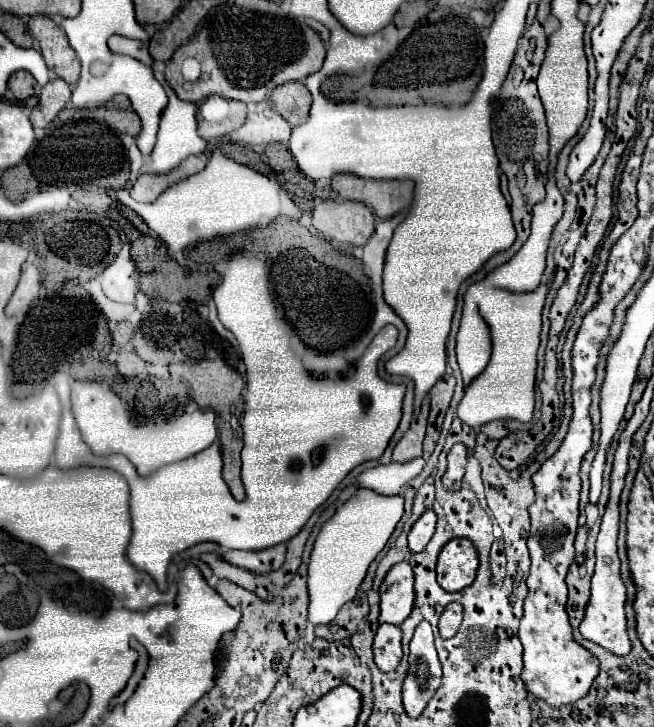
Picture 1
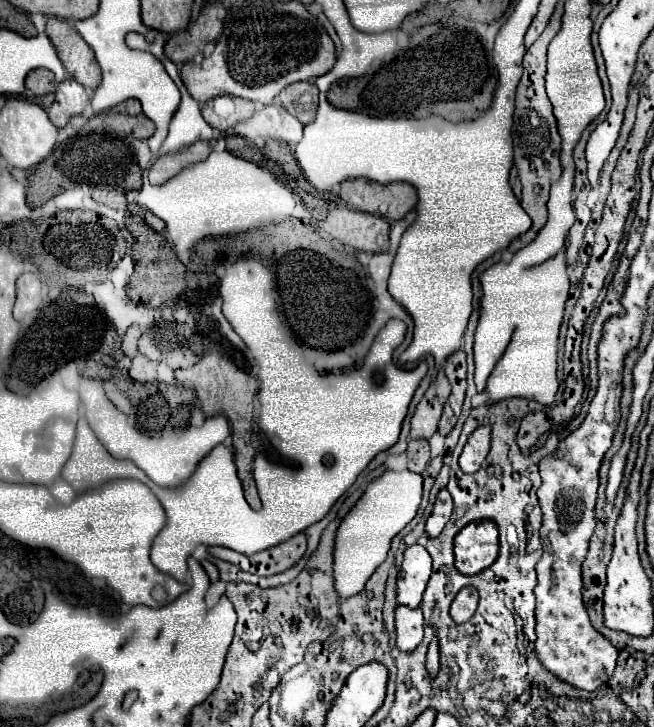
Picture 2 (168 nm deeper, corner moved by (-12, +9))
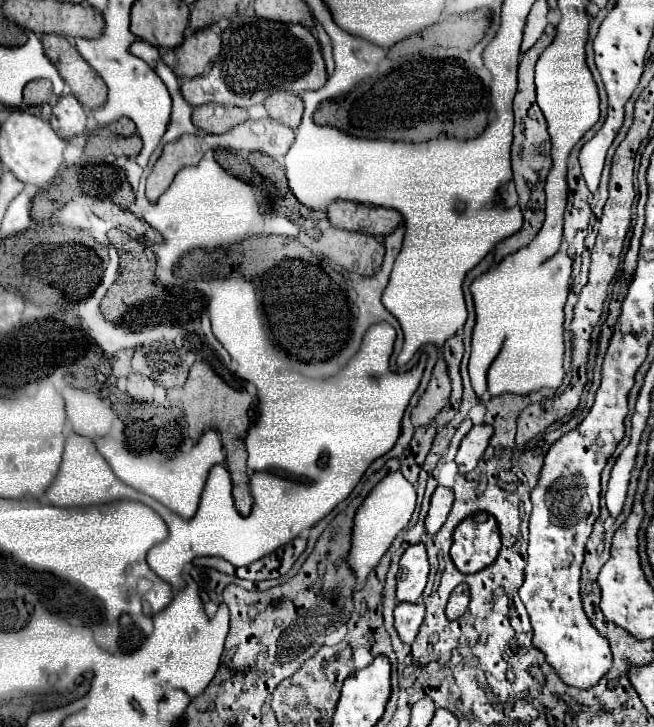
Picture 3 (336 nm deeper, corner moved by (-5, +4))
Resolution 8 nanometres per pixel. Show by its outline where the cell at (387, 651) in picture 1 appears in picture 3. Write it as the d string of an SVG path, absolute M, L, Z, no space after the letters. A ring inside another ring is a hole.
M399 604L395 608L395 628L399 632L399 638L407 644L411 644L419 632L419 626L425 618L425 604Z

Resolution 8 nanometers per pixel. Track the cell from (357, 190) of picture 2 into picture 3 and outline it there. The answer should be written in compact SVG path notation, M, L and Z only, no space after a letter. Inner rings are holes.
M337 200L327 208L327 218L333 228L363 232L371 236L387 236L401 224L401 214L391 208L365 206L357 202Z

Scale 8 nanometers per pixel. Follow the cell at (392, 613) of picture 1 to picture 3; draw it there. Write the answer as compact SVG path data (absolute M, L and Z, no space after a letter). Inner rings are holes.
M419 542L409 546L399 562L397 576L397 598L399 602L417 602L425 590L429 576L429 562L425 544Z

